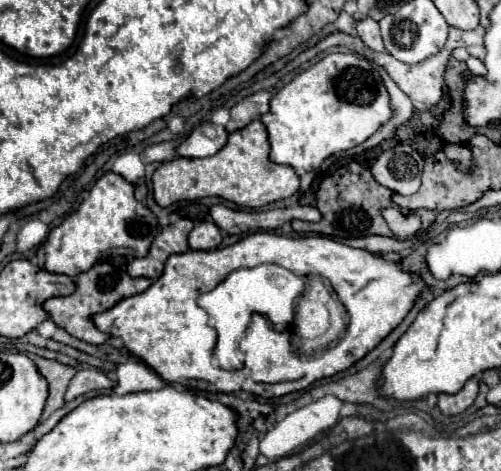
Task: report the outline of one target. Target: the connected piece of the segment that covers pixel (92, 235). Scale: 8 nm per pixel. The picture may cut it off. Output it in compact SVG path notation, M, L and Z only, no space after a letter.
M106 172L90 188L80 208L72 212L58 228L54 228L48 242L38 248L38 266L54 274L66 274L70 278L76 278L78 274L90 270L102 258L140 258L148 254L152 238L156 238L158 232L158 218L150 208L134 198L134 186L120 174Z

